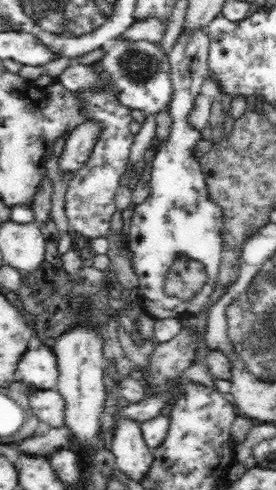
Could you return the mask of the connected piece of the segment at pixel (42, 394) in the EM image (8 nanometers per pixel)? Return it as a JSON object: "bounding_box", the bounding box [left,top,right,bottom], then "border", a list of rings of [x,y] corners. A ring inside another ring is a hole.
{"bounding_box":[29,390,65,428],"border":[[[57,390],[36,391],[29,397],[29,409],[38,417],[42,427],[58,428],[65,426],[65,405]]]}

